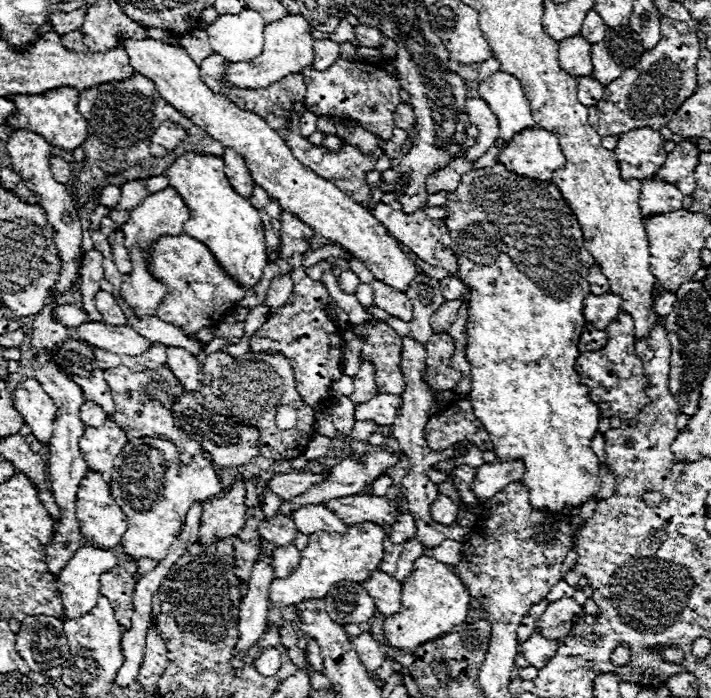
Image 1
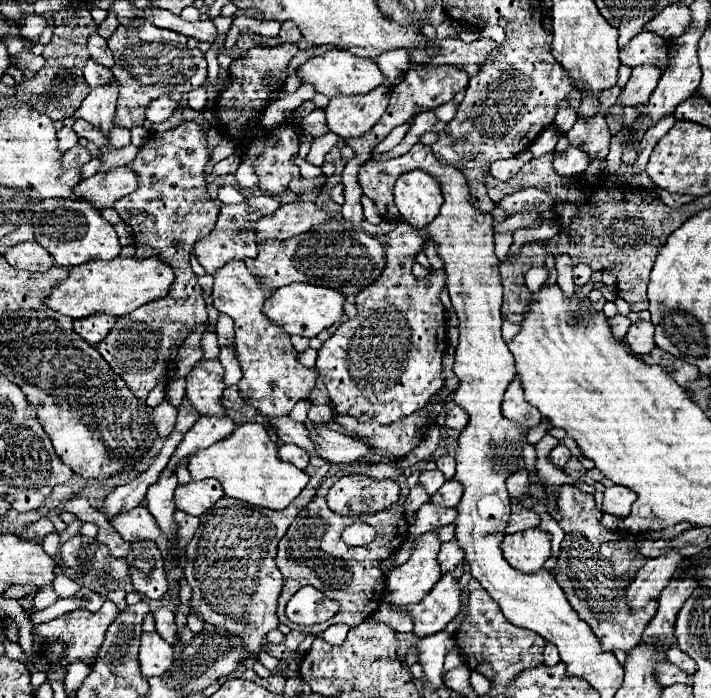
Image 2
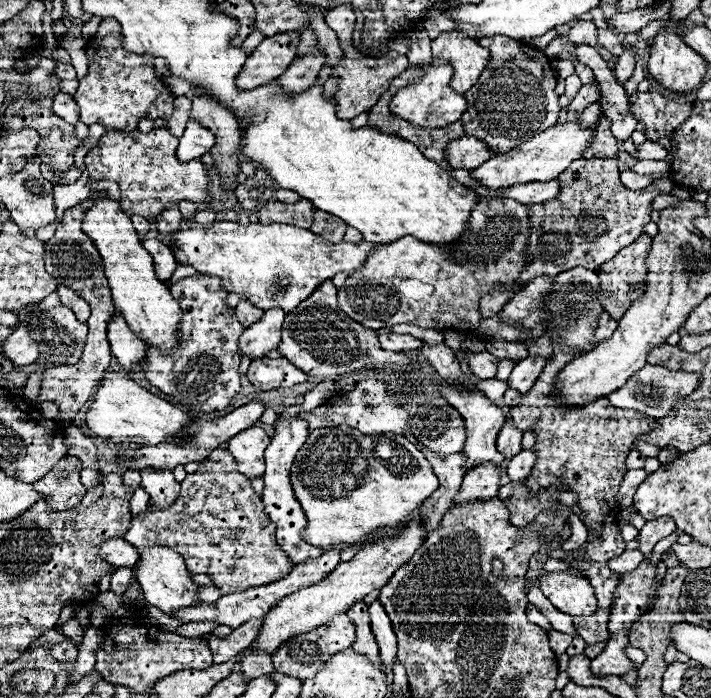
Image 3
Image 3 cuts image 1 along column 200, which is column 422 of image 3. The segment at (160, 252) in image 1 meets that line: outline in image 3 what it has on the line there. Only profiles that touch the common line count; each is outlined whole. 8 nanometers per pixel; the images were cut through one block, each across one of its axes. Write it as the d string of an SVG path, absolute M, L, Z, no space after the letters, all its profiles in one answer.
M488 198L478 202L470 214L470 230L462 236L460 242L442 250L432 244L424 244L412 236L404 236L392 244L372 248L364 268L350 274L342 288L338 288L338 308L352 316L352 320L364 324L366 328L380 330L380 326L394 326L394 324L414 324L420 328L444 330L444 328L458 328L468 334L476 336L498 336L504 340L518 340L524 328L506 326L500 322L498 314L492 318L480 318L478 302L480 296L490 292L490 288L498 282L504 282L510 288L510 282L516 280L526 262L526 240L528 240L528 206L508 198Z

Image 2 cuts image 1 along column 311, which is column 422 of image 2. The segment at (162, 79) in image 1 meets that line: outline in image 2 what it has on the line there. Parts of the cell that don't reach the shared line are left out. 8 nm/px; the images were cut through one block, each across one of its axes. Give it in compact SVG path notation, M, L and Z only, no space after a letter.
M412 170L398 176L394 186L394 200L402 220L416 228L428 226L438 216L444 202L440 184L424 170Z

